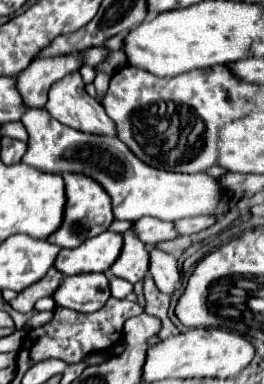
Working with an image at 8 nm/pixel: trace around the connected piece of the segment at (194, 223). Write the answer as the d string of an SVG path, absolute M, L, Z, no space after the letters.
M191 217L191 219L181 219L175 223L175 229L179 231L179 235L193 235L199 233L207 227L215 225L215 217Z

